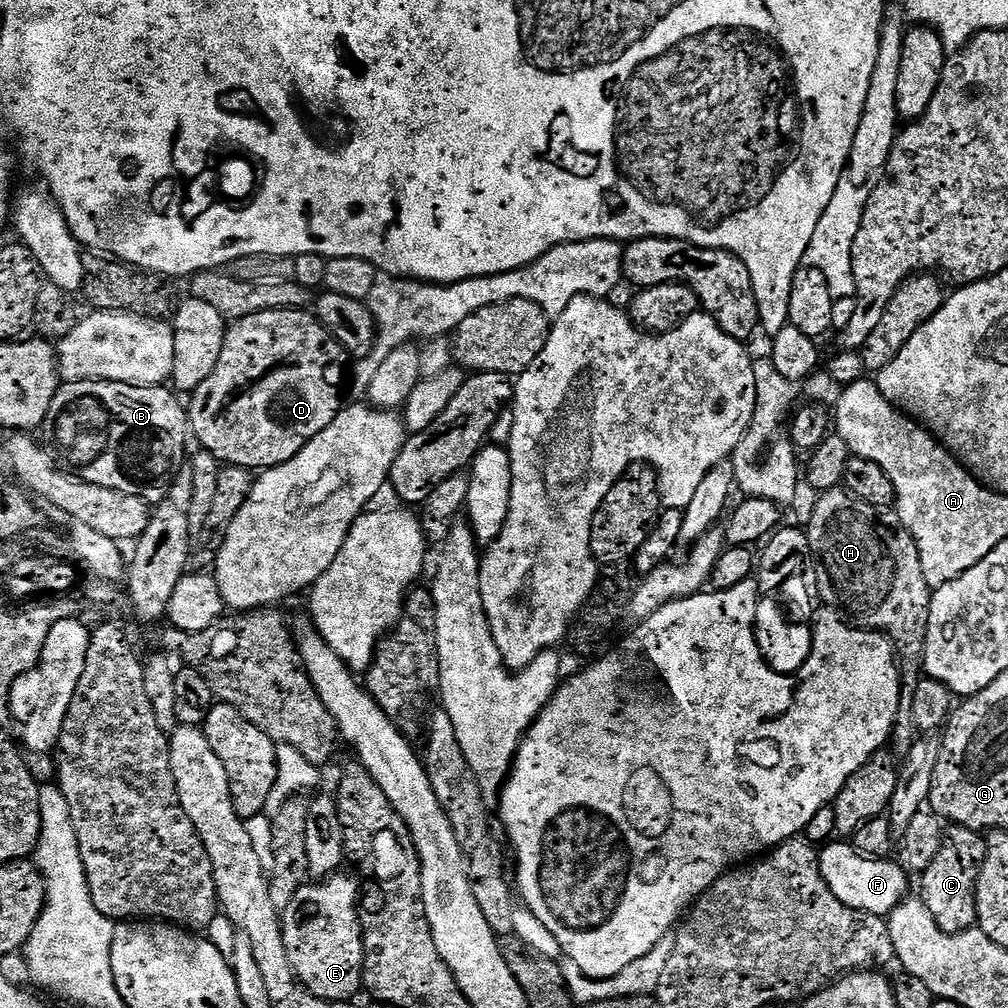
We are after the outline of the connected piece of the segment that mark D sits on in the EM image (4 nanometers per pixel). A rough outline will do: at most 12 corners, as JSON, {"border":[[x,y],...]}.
{"border":[[311,311],[224,333],[190,432],[224,464],[290,462],[342,407]]}

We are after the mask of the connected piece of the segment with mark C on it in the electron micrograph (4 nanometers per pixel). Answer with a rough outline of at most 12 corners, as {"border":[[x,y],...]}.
{"border":[[952,826],[919,895],[944,932],[977,927],[988,841]]}

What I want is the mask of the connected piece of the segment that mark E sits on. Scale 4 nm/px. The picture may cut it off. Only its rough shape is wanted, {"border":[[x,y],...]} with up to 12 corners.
{"border":[[330,875],[282,910],[294,974],[318,998],[364,983],[362,884]]}

